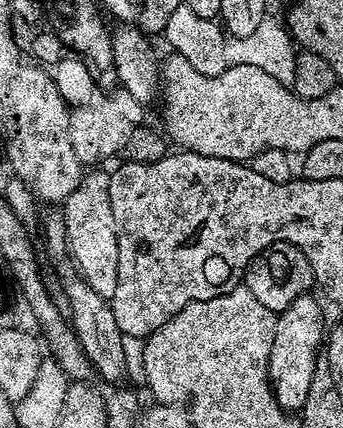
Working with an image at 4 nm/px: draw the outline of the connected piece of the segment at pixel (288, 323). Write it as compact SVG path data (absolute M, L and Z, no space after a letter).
M306 294L295 298L277 316L275 342L271 342L269 359L269 383L273 386L273 397L286 410L299 410L307 402L307 390L311 390L311 374L315 374L319 353L327 336L327 324L321 321L321 304Z

